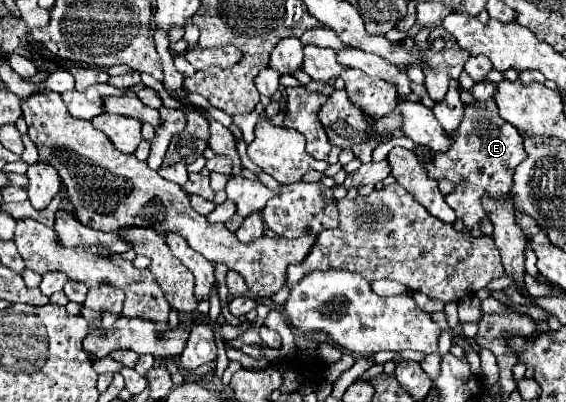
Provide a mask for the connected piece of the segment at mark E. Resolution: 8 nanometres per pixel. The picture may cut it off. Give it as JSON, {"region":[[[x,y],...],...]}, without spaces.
{"region":[[[476,83],[472,87],[474,97],[478,101],[474,105],[464,107],[464,119],[458,127],[458,133],[452,135],[454,149],[450,153],[432,153],[432,163],[422,163],[422,167],[430,173],[432,179],[450,179],[456,189],[452,195],[446,197],[446,203],[456,211],[458,219],[464,221],[466,229],[478,229],[478,221],[486,219],[482,213],[482,193],[494,193],[494,197],[510,199],[510,183],[516,165],[522,161],[524,149],[522,149],[522,137],[514,125],[510,125],[506,119],[500,117],[498,107],[494,105],[494,89],[496,83]]]}

